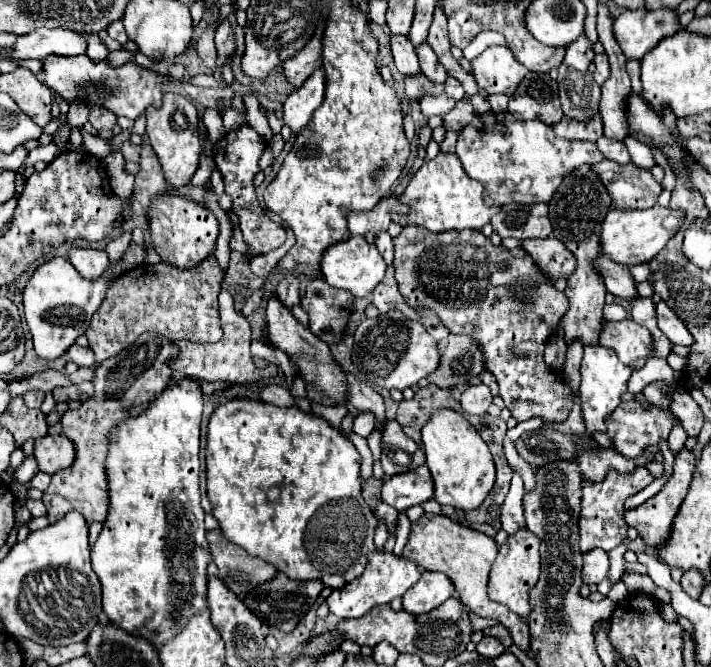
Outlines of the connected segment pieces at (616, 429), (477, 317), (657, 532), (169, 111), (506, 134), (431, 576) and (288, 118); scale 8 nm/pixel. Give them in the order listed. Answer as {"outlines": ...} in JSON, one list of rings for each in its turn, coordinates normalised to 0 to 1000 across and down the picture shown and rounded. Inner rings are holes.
{"outlines":[[[[892,598],[892,601],[869,607],[869,613],[864,613],[864,619],[858,619],[858,625],[852,625],[852,652],[861,658],[861,670],[872,682],[892,688],[892,685],[903,682],[903,676],[911,667],[925,667],[928,661],[937,661],[951,634],[956,634],[956,631],[942,613],[931,613],[925,607],[914,607],[914,613],[906,613],[906,607]]],[[[577,337],[568,340],[560,355],[554,355],[554,406],[563,439],[577,460],[608,463],[619,475],[622,487],[633,493],[633,499],[658,502],[675,517],[681,547],[698,565],[703,595],[726,631],[740,631],[751,622],[759,622],[765,631],[793,631],[799,625],[807,604],[805,586],[793,571],[782,571],[785,565],[771,559],[765,547],[765,514],[793,475],[799,451],[793,439],[762,421],[762,409],[751,403],[751,391],[745,391],[734,373],[692,367],[692,361],[669,343],[613,352]]],[[[959,673],[951,682],[951,691],[948,691],[948,712],[934,727],[934,733],[925,742],[920,742],[917,748],[911,748],[909,754],[897,757],[895,763],[878,766],[878,781],[900,799],[903,811],[909,814],[909,823],[925,826],[925,823],[931,823],[940,814],[942,799],[945,799],[948,775],[951,775],[965,739],[968,739],[968,730],[970,730],[970,721],[973,721],[973,709],[976,709],[976,679],[968,676],[968,673]]],[[[231,139],[228,160],[217,163],[211,160],[205,166],[205,199],[211,202],[211,214],[217,229],[222,232],[222,241],[228,247],[228,259],[233,271],[239,271],[245,280],[264,277],[273,256],[278,253],[278,235],[281,235],[281,211],[278,211],[278,166],[273,154],[256,142],[248,139]]],[[[678,169],[644,199],[641,232],[653,244],[658,265],[681,277],[684,307],[737,304],[751,307],[757,301],[771,304],[793,265],[807,259],[816,247],[847,241],[841,220],[824,211],[790,211],[782,205],[774,187],[762,181],[729,181],[720,169]]],[[[596,856],[582,880],[568,889],[568,916],[579,922],[596,922],[619,910],[630,895],[639,892],[633,868],[613,856]]],[[[444,103],[433,121],[425,127],[425,133],[414,136],[402,154],[399,154],[399,175],[390,177],[384,166],[377,165],[374,177],[383,195],[388,195],[388,201],[394,199],[398,189],[405,189],[414,199],[419,199],[419,193],[425,193],[425,187],[433,184],[433,178],[439,175],[439,169],[453,157],[456,151],[456,103]]]]}

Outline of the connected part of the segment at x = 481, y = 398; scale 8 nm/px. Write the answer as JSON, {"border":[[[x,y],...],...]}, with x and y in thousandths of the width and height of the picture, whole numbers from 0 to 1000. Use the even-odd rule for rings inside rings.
{"border":[[[661,577],[653,589],[650,589],[650,598],[647,598],[647,607],[653,613],[653,619],[661,619],[661,622],[681,622],[686,616],[692,604],[692,592],[689,592],[689,583],[684,577]]]}

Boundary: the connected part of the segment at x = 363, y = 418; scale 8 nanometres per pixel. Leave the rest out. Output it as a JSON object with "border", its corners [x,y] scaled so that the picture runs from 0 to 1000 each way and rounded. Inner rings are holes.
{"border":[[[509,616],[509,619],[504,619],[504,625],[495,634],[495,646],[504,649],[504,652],[509,652],[509,655],[518,655],[523,649],[526,637],[529,637],[526,619],[523,616]]]}

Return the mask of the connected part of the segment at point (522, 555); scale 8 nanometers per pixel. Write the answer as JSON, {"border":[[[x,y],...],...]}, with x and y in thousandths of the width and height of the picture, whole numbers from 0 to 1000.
{"border":[[[731,793],[729,799],[717,802],[709,817],[700,823],[700,835],[692,847],[689,856],[689,871],[686,871],[686,895],[703,907],[712,907],[717,916],[740,928],[745,922],[745,901],[743,901],[743,886],[745,877],[754,877],[757,862],[759,862],[759,829],[757,829],[757,805],[745,799],[743,793]]]}

